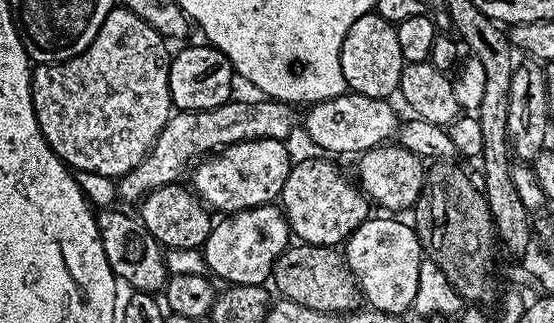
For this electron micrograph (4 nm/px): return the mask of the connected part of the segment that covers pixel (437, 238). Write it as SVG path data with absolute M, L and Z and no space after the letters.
M433 161L425 172L421 196L412 208L412 222L424 258L430 259L446 274L447 281L469 305L487 305L498 298L493 258L499 252L496 225L480 186L453 161Z

